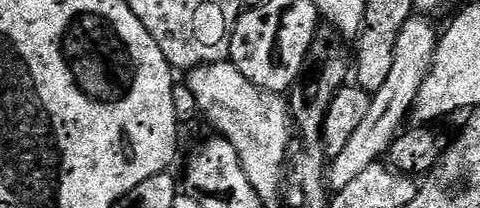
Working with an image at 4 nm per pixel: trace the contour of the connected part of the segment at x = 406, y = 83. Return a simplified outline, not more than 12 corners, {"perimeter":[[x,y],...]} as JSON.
{"perimeter":[[412,16],[393,68],[349,144],[330,159],[332,191],[376,165],[400,133],[435,54],[437,30]]}

